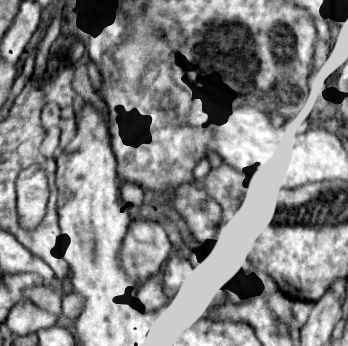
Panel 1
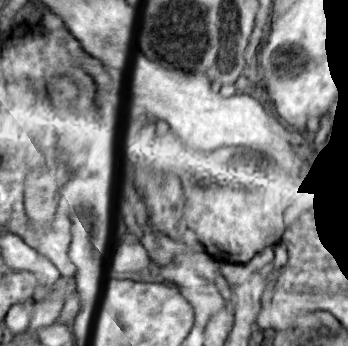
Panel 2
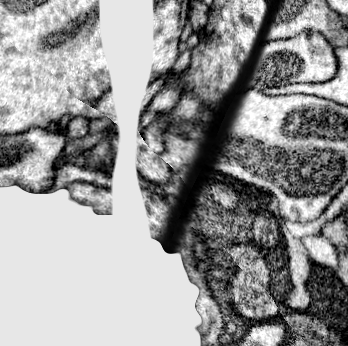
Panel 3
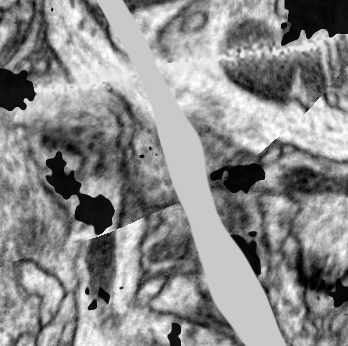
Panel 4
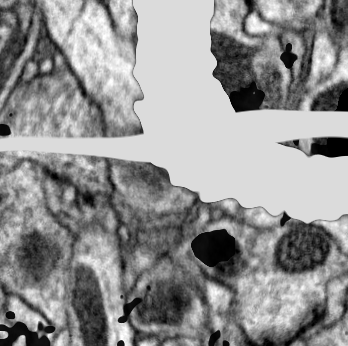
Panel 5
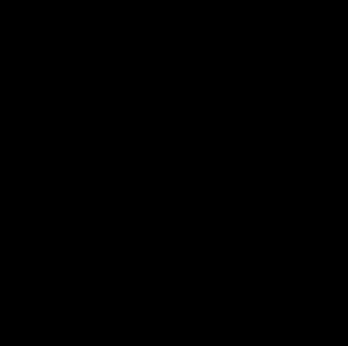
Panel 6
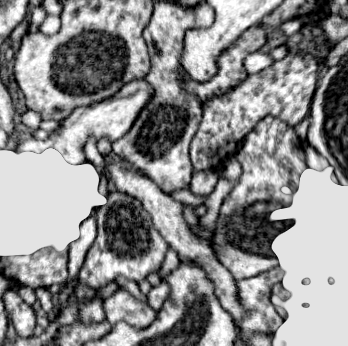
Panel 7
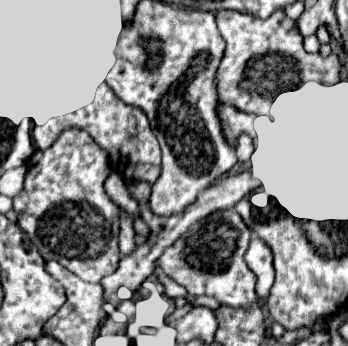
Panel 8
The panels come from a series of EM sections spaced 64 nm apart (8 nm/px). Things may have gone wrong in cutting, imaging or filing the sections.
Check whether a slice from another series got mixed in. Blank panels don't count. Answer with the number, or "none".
3

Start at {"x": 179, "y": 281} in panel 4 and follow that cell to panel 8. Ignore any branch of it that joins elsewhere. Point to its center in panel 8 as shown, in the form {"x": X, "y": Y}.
{"x": 200, "y": 323}

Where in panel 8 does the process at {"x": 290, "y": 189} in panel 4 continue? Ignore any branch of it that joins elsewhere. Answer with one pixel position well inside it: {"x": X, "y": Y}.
{"x": 320, "y": 252}

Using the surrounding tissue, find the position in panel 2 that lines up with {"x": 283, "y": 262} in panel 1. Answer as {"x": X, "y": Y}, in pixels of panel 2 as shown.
{"x": 212, "y": 227}

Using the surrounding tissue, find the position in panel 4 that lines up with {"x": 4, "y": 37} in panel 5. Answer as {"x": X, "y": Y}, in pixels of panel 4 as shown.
{"x": 1, "y": 37}

